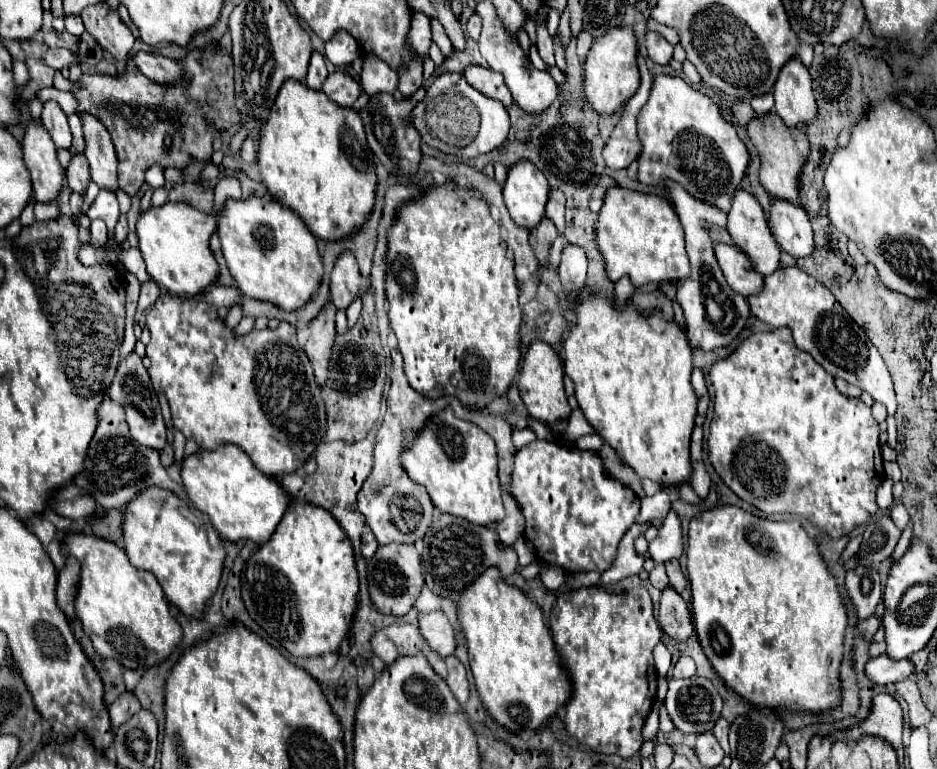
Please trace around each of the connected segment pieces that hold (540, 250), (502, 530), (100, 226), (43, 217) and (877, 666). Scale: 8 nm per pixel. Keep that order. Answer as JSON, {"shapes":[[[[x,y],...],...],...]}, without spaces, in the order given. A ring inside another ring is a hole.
{"shapes":[[[[543,219],[543,221],[541,221],[535,229],[531,229],[531,233],[529,233],[529,243],[531,243],[531,247],[533,247],[533,251],[535,251],[541,267],[547,267],[547,265],[549,265],[549,249],[551,249],[551,245],[553,245],[555,237],[557,237],[557,229],[555,229],[555,225],[551,225],[551,221],[547,221],[547,219]]],[[[503,489],[503,497],[505,497],[507,517],[505,517],[503,521],[499,521],[499,523],[495,525],[495,529],[497,529],[499,539],[501,539],[505,545],[511,545],[511,543],[525,531],[525,519],[523,519],[523,513],[521,513],[517,501],[515,501],[509,493],[505,493],[505,489]]],[[[93,219],[91,221],[91,243],[97,247],[103,247],[103,243],[107,241],[107,227],[103,219]]],[[[47,203],[47,205],[35,205],[35,219],[37,221],[51,221],[51,219],[57,219],[59,215],[59,205],[55,203]]],[[[883,653],[883,655],[875,657],[875,659],[869,659],[869,663],[865,665],[867,677],[877,685],[889,685],[889,683],[903,681],[913,671],[915,671],[915,665],[913,665],[911,659],[893,661],[887,653]]]]}

